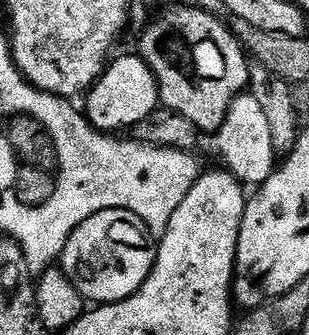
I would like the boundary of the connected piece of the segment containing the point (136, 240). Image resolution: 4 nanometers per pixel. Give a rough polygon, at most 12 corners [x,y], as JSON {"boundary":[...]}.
{"boundary":[[96,212],[60,269],[94,304],[122,302],[154,271],[146,223]]}

